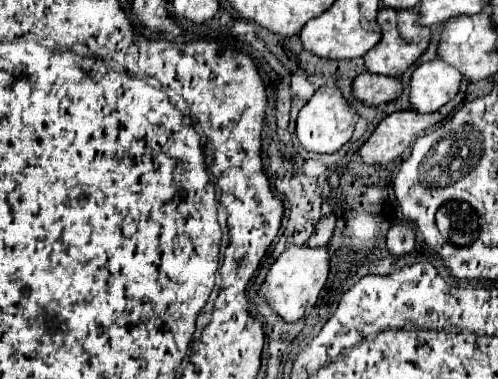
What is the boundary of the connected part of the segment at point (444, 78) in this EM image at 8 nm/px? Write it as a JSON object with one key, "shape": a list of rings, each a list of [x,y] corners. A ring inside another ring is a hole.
{"shape":[[[442,60],[420,64],[412,74],[410,104],[416,112],[436,112],[460,90],[464,76]]]}

